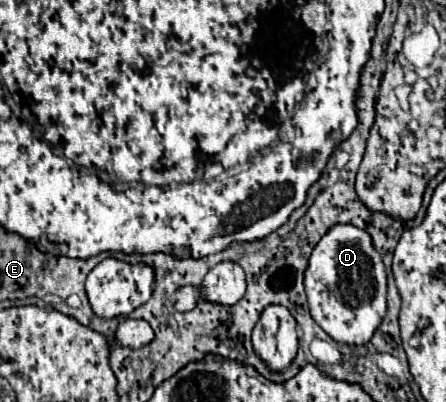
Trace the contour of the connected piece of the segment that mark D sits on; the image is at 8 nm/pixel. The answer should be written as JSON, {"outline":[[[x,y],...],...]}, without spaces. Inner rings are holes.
{"outline":[[[333,226],[315,246],[309,268],[305,270],[305,292],[313,320],[339,344],[363,346],[367,344],[387,314],[387,278],[379,252],[371,244],[371,236],[355,226]]]}

